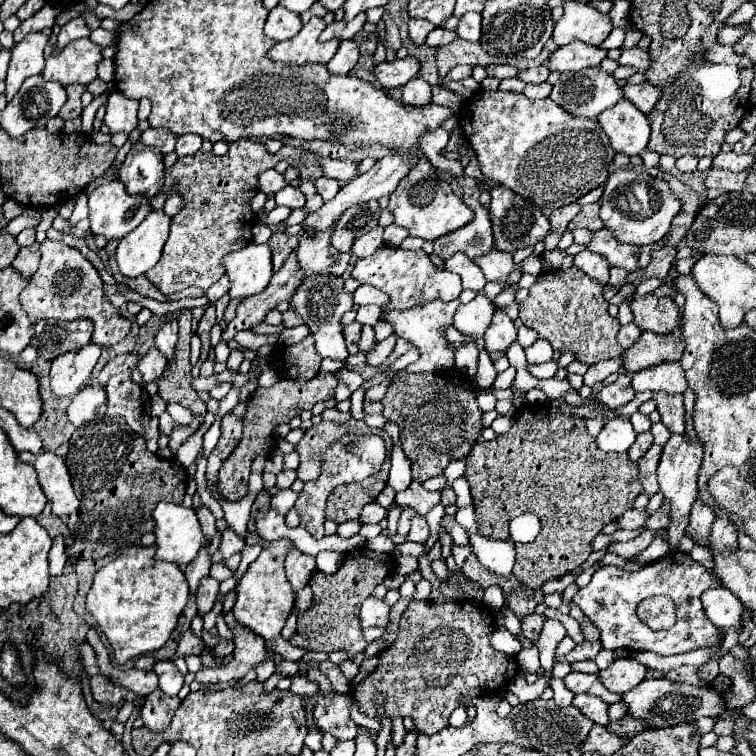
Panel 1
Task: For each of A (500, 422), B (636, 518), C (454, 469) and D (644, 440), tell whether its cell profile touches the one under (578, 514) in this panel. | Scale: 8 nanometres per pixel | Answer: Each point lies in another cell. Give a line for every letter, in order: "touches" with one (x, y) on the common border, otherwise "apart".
A: touches (509, 427)
B: touches (622, 513)
C: touches (464, 467)
D: touches (629, 459)

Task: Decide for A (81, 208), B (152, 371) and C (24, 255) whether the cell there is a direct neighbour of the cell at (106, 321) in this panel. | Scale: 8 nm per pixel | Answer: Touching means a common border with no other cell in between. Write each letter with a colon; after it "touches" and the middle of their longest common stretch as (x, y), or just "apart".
A: apart
B: apart
C: touches (39, 261)

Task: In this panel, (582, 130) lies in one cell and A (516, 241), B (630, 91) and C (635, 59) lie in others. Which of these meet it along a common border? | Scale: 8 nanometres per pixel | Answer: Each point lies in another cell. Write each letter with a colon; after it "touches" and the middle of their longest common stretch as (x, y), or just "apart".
A: touches (520, 195)
B: apart
C: apart

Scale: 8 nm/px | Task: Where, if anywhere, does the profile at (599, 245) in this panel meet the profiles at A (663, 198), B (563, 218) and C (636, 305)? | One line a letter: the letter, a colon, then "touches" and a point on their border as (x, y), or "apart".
A: touches (618, 239)
B: apart
C: apart

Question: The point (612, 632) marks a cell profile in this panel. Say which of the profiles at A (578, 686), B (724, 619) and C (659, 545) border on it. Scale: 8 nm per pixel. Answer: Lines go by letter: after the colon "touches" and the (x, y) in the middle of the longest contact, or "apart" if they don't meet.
A: apart
B: touches (703, 607)
C: touches (658, 558)

